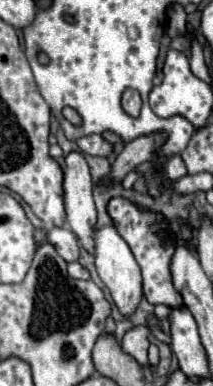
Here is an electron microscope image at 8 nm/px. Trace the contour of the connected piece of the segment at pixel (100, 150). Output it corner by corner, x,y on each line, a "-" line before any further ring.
85,135
77,141
77,147
83,153
95,155
95,157
109,157
113,153
113,145
109,141
105,141
101,135

